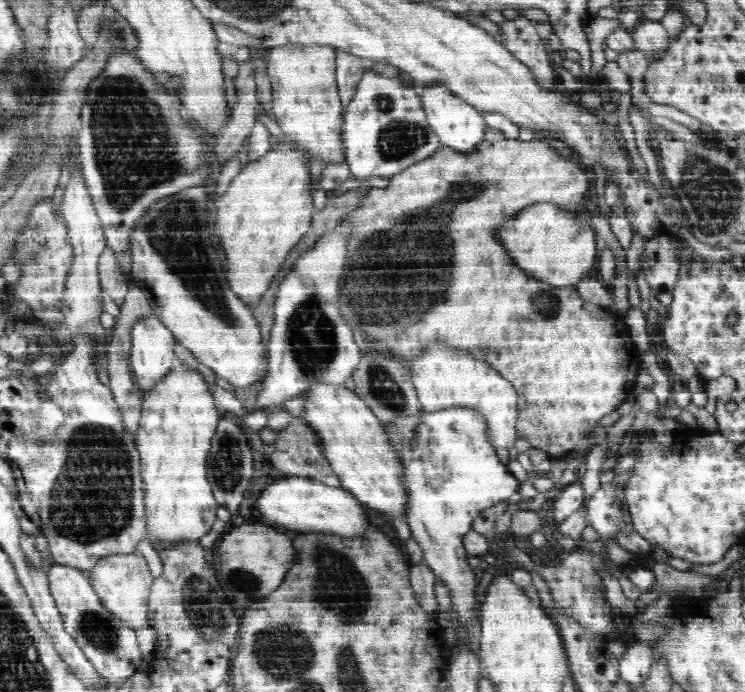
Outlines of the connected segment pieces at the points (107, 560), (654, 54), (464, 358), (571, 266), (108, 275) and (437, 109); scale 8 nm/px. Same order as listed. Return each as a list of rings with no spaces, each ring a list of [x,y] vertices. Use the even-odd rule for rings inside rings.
[[[137,552],[112,554],[100,558],[89,574],[89,579],[93,584],[92,587],[94,587],[106,610],[110,611],[116,618],[124,621],[124,624],[135,631],[150,627],[148,598],[155,578],[150,572],[146,559],[141,554]]]
[[[646,20],[636,25],[630,32],[634,47],[642,51],[647,59],[658,58],[660,54],[665,54],[674,41],[660,21]]]
[[[434,343],[428,346],[428,352],[422,352],[409,367],[412,371],[412,383],[420,399],[421,410],[429,413],[452,407],[466,407],[478,411],[484,418],[488,440],[494,448],[510,449],[514,446],[518,438],[516,432],[518,395],[512,383],[508,384],[508,380],[502,378],[492,366],[474,360],[466,352],[456,352],[456,348],[444,348],[444,343]]]
[[[536,203],[519,212],[512,220],[499,224],[495,236],[500,244],[508,248],[508,254],[528,276],[544,281],[554,287],[578,284],[592,270],[598,250],[596,232],[588,226],[589,220],[578,220],[582,216],[572,216],[570,211],[558,208],[556,204]]]
[[[109,246],[98,257],[98,277],[101,291],[107,292],[118,307],[125,301],[129,279],[121,272],[114,251]]]
[[[442,87],[426,88],[419,98],[422,100],[428,124],[444,146],[461,153],[478,150],[478,146],[483,142],[484,131],[488,127],[482,112]]]

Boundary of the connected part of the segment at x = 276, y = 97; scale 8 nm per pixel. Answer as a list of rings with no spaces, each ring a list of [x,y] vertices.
[[[272,43],[267,58],[267,73],[272,88],[272,114],[280,125],[282,132],[289,140],[304,151],[308,151],[314,159],[327,164],[346,162],[346,150],[343,147],[342,126],[344,106],[340,101],[339,86],[336,78],[337,50],[332,46],[312,45],[280,45]]]

